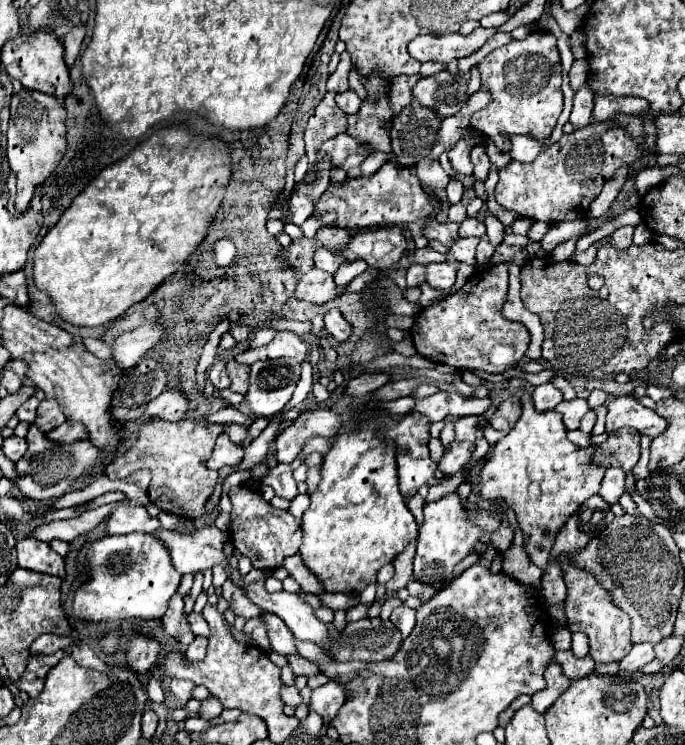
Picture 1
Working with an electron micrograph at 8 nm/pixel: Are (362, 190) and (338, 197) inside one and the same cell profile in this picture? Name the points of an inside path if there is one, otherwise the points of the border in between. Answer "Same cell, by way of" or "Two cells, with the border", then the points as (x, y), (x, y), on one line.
Same cell, by way of (349, 192)

